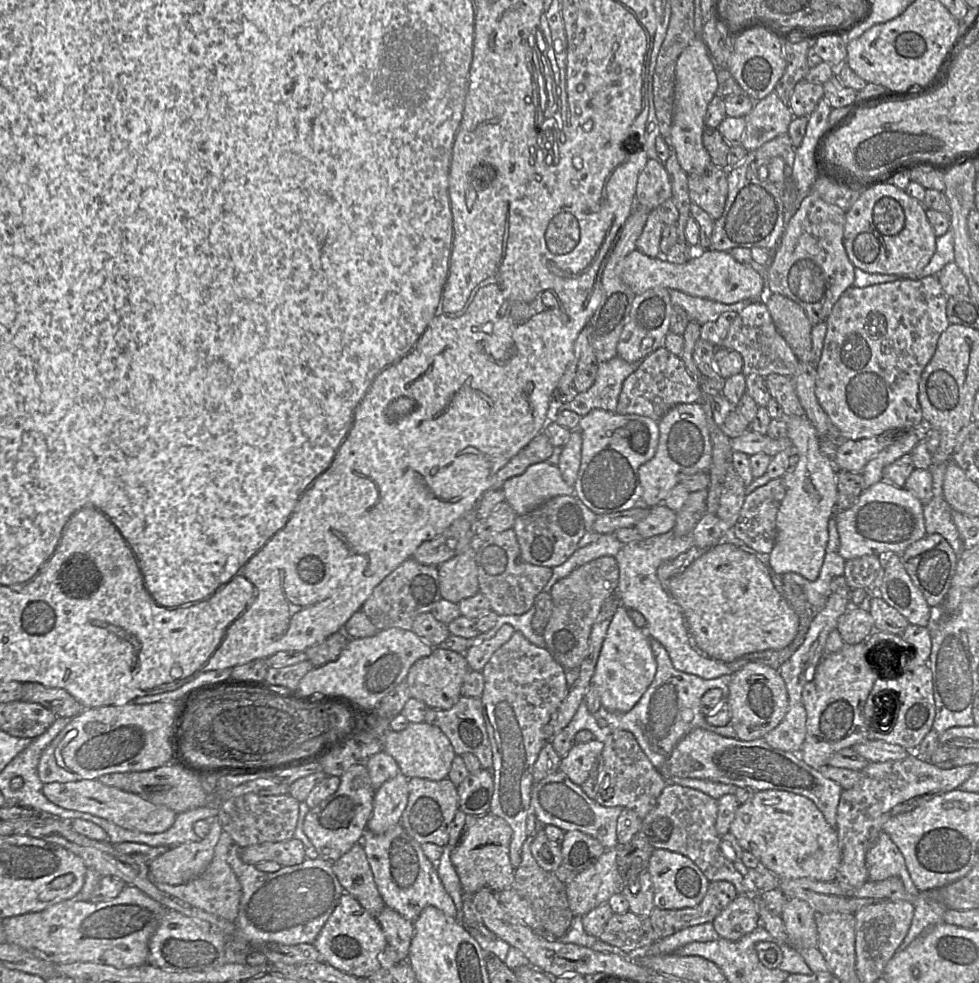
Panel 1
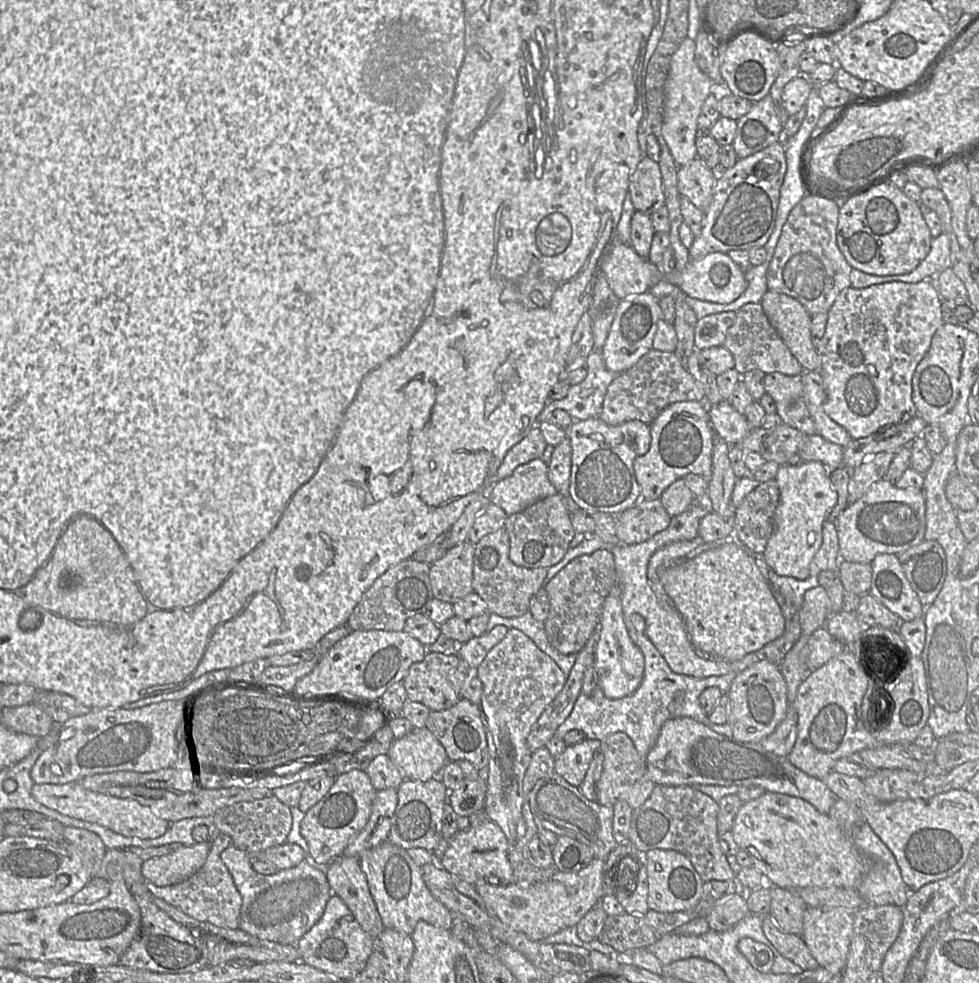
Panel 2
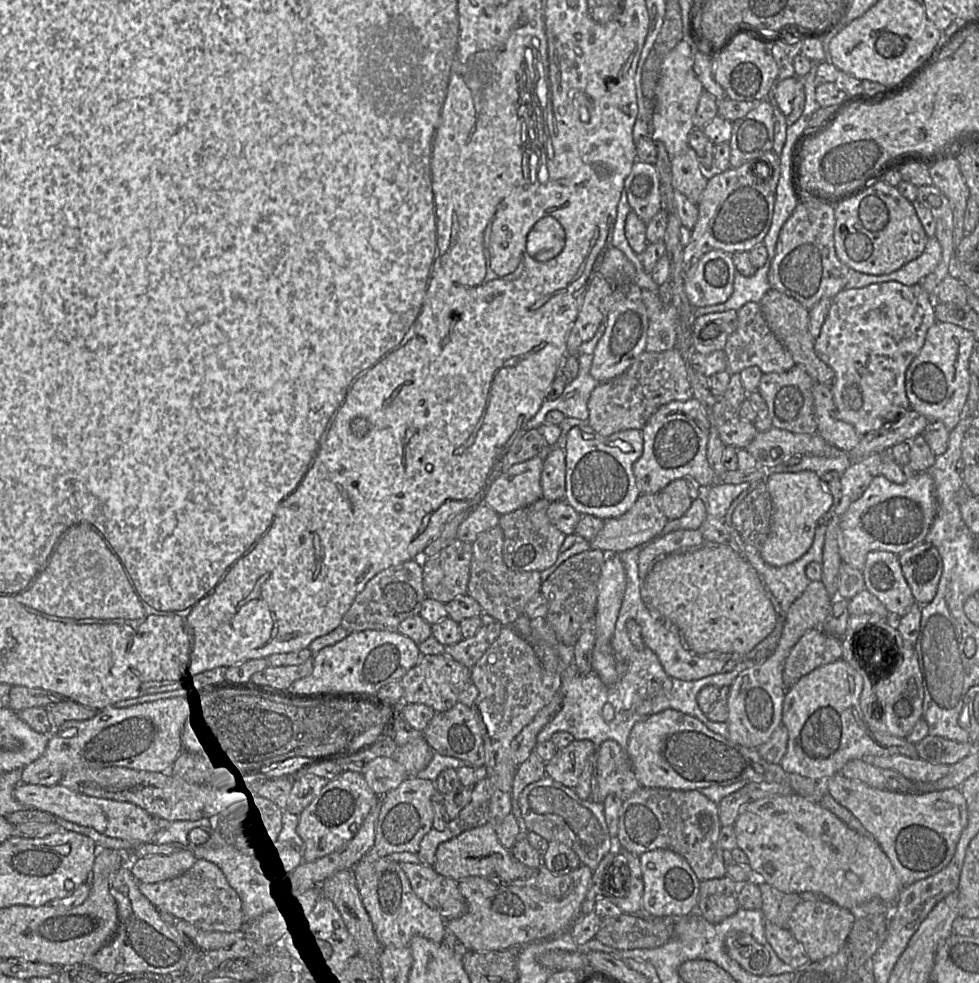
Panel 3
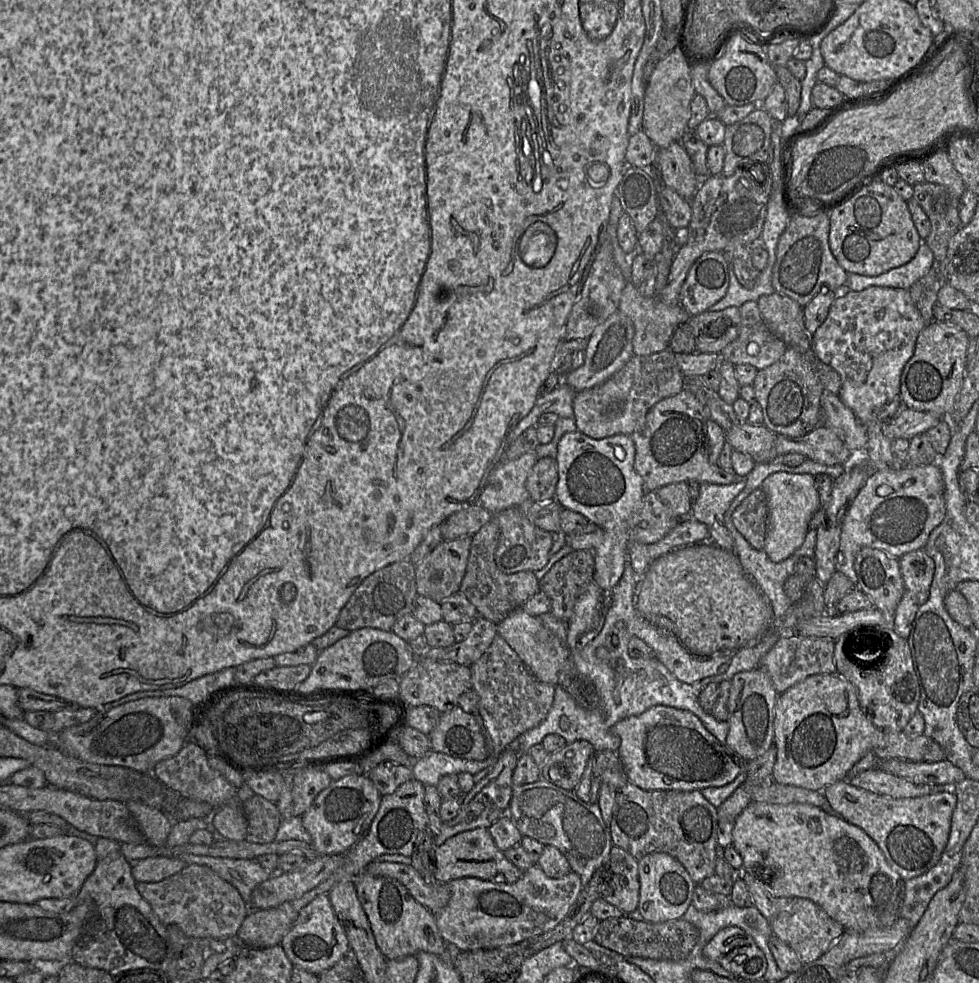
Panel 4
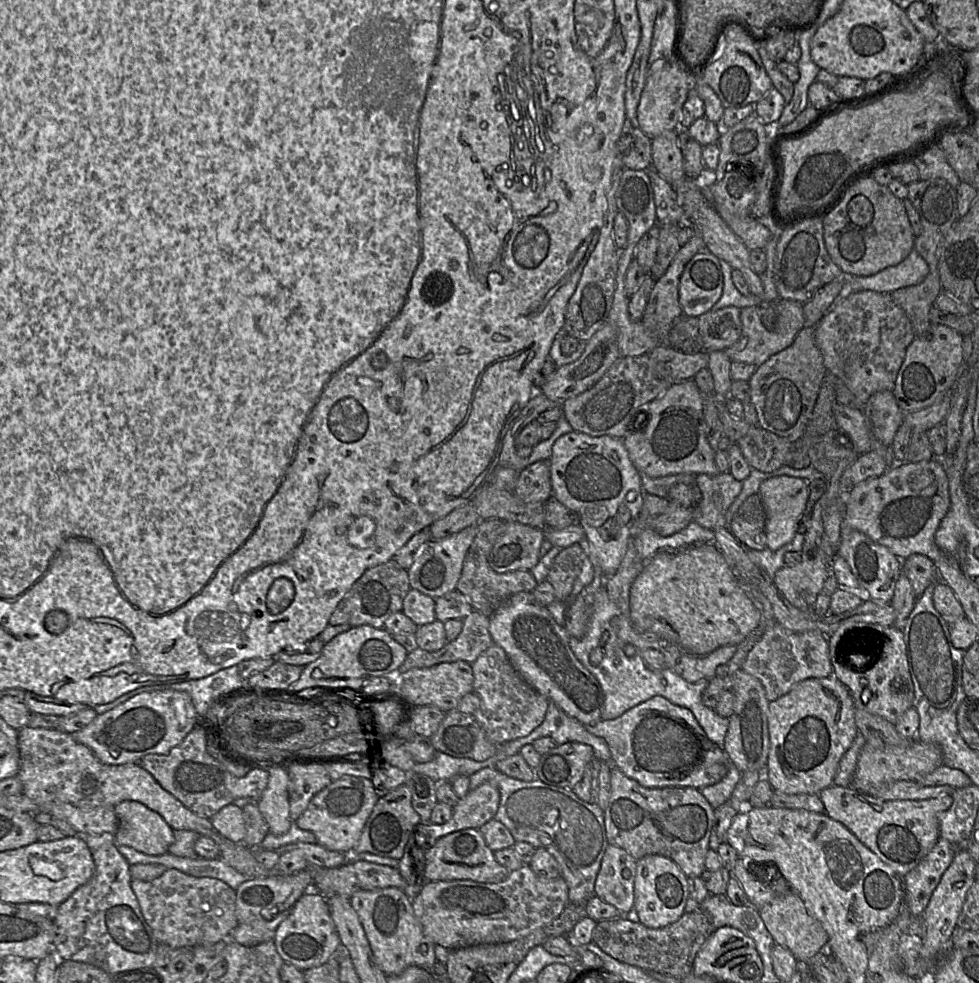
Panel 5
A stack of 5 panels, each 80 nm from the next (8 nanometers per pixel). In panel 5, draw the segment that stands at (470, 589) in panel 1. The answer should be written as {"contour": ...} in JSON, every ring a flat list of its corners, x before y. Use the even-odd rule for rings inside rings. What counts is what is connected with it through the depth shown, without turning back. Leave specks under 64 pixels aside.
{"contour":[[477,526,467,527,460,532,440,540,429,540,407,569,411,588,433,599,456,589,461,576,463,561,476,535]]}

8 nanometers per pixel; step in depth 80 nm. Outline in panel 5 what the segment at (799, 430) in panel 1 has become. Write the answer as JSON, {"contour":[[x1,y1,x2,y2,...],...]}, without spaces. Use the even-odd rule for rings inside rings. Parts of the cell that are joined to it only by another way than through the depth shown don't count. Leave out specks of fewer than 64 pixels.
{"contour":[[777,476,762,482,757,493,765,511,766,546,777,551,790,543,798,531,809,497,808,482,791,476]]}

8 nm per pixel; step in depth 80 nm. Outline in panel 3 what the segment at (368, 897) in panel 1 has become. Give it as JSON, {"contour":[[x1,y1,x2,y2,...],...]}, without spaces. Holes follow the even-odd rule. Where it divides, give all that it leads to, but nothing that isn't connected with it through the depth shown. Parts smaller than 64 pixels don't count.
{"contour":[[353,869,335,873,323,882,322,888,323,895,334,903,357,943,358,956,365,960,379,958,383,947,361,900]]}

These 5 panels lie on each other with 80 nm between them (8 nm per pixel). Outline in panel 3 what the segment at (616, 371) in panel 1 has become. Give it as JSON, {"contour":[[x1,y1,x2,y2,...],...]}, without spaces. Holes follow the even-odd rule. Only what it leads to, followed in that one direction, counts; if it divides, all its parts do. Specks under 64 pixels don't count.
{"contour":[[592,354,577,356,579,372,576,379,567,383,562,395,555,400,546,399,539,411,528,421,525,429,531,430,540,427,545,416,552,410,562,412,566,417,577,418,587,422,589,417,588,400,592,391,599,383,591,376]]}

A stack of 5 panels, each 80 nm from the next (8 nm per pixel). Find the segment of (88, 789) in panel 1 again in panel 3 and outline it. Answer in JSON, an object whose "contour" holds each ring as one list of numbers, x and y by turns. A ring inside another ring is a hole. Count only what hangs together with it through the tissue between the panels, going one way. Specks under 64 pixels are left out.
{"contour":[[19,784,15,787,13,796,27,806,28,810,46,812,77,825,93,828,108,837,127,840,133,844,152,842,161,829,158,819,135,804,87,796,60,784,51,787]]}

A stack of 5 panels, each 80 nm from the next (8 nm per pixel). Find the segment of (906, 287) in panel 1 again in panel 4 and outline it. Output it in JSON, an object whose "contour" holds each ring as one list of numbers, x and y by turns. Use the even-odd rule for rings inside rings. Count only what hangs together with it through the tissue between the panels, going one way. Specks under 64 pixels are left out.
{"contour":[[845,284,836,292,828,316,812,335,812,347,817,357,840,376,840,400,853,411,857,419,867,425,872,420,893,418,903,405,900,379,903,368,912,357,919,333,926,326,914,305,908,289,871,286,862,291,851,291]]}

